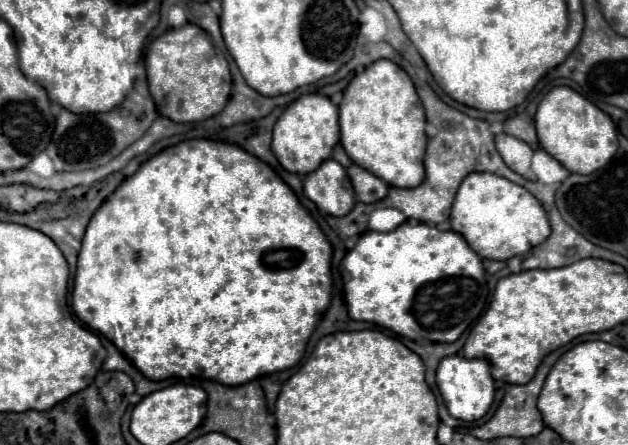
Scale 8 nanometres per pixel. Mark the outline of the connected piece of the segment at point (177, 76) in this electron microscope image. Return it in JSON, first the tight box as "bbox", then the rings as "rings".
{"bbox":[146,24,230,122],"rings":[[[196,24],[172,28],[152,40],[146,50],[148,90],[158,112],[174,122],[200,122],[216,116],[230,96],[230,68],[222,50],[212,42],[210,34]]]}

